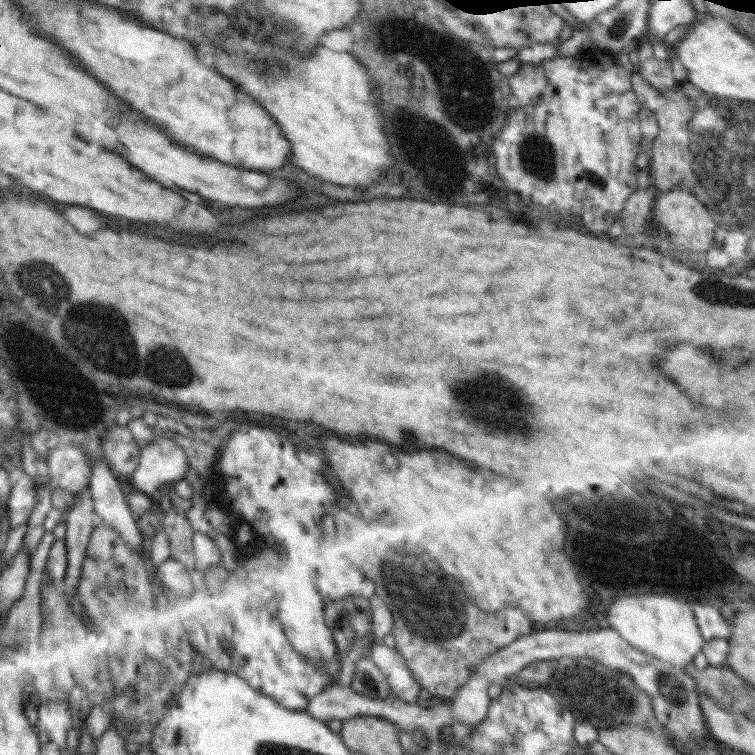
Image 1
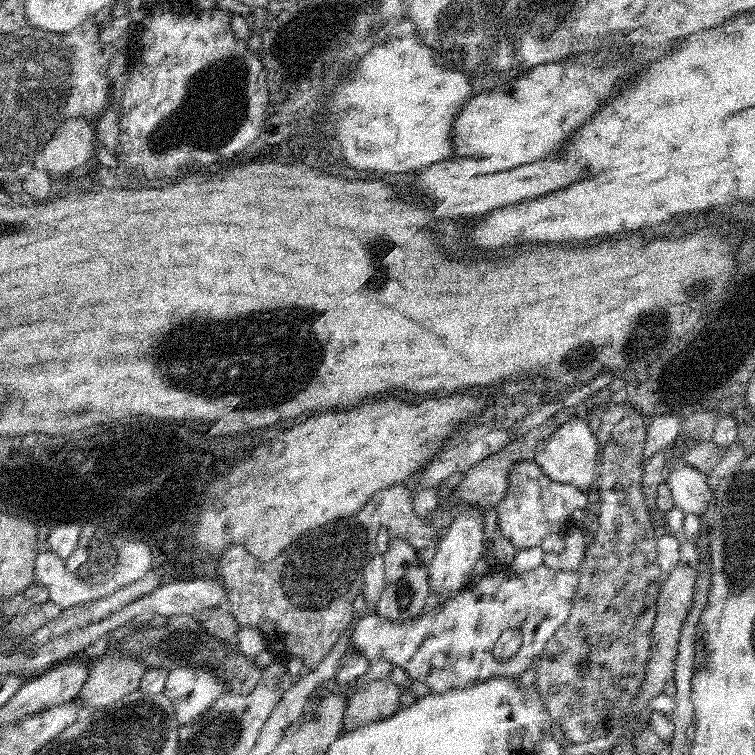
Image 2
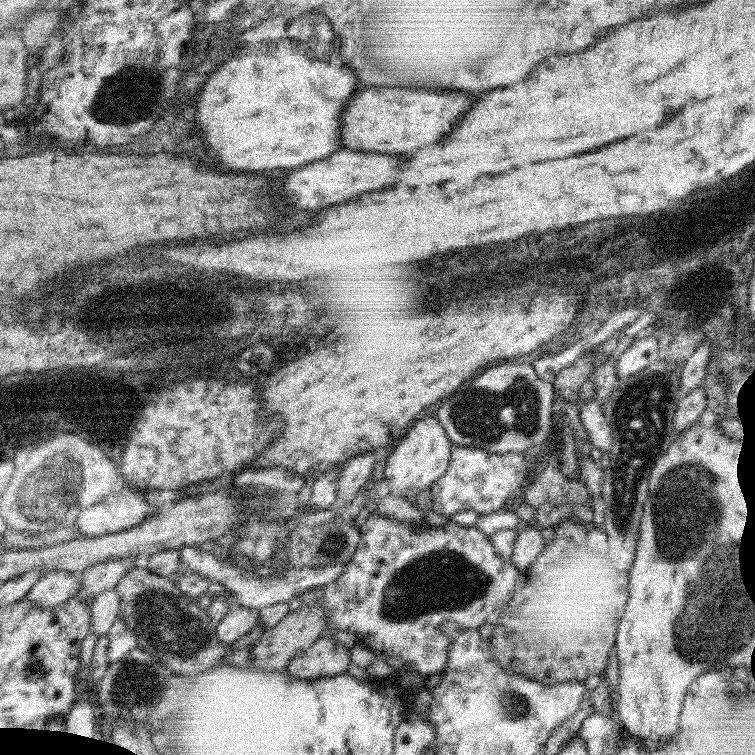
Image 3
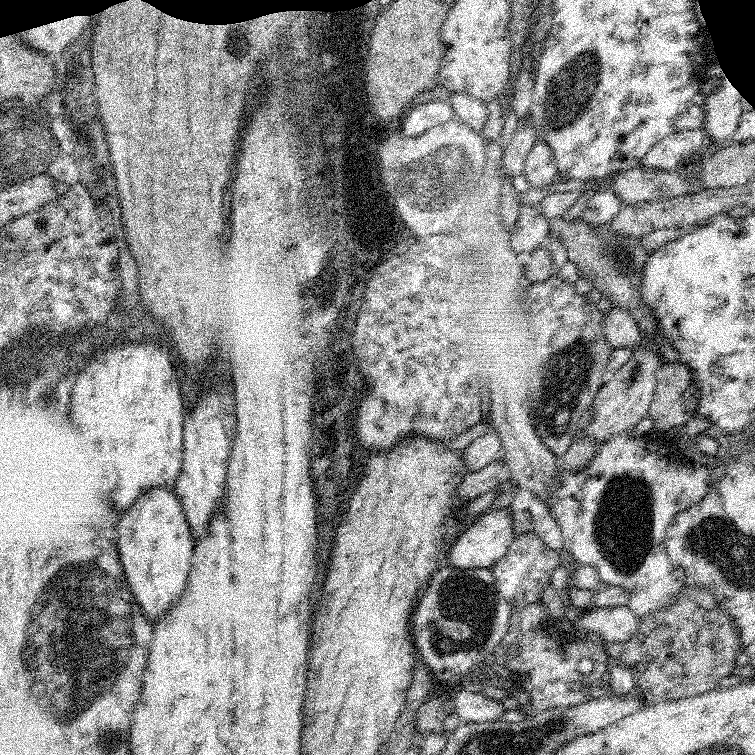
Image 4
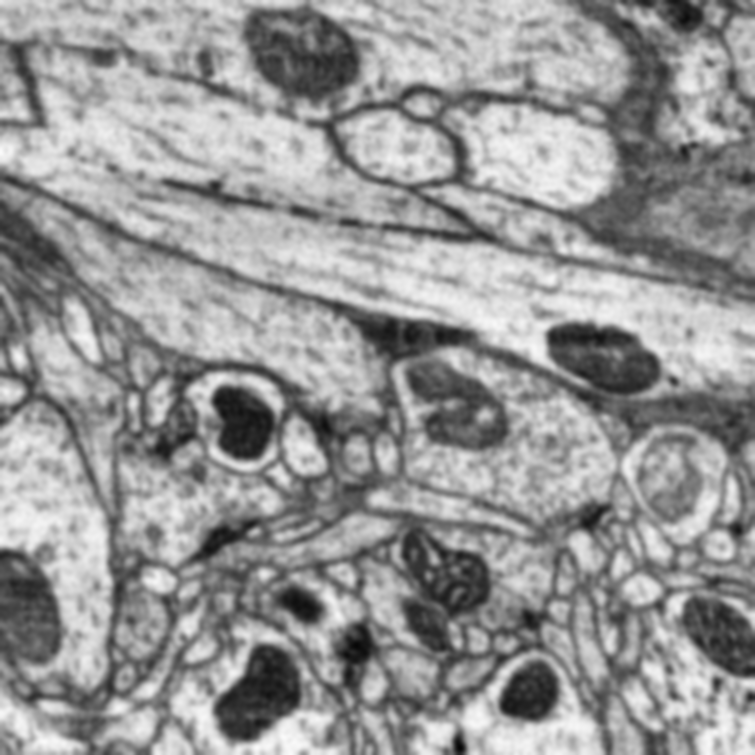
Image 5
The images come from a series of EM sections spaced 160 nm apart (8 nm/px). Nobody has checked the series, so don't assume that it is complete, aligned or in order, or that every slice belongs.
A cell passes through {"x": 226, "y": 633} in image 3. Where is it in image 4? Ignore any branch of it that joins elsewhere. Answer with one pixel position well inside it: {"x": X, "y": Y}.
{"x": 622, "y": 330}

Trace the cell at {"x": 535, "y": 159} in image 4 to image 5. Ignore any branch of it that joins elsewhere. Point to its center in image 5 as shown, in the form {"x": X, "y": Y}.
{"x": 641, "y": 589}

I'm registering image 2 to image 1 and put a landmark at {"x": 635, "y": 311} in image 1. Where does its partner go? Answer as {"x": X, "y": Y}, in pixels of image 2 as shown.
{"x": 117, "y": 257}

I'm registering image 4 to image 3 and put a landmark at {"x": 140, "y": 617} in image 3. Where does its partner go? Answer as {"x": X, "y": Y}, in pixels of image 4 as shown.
{"x": 592, "y": 223}

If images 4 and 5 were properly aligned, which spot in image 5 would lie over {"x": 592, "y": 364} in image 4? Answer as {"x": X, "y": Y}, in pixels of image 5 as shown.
{"x": 461, "y": 607}

